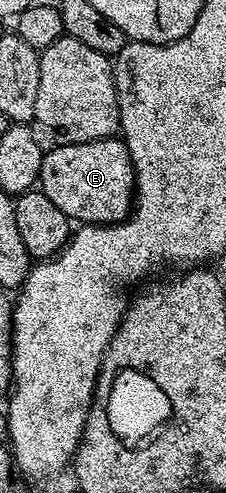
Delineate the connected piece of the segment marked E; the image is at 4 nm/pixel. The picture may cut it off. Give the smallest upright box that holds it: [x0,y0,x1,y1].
[39,136,136,226]

